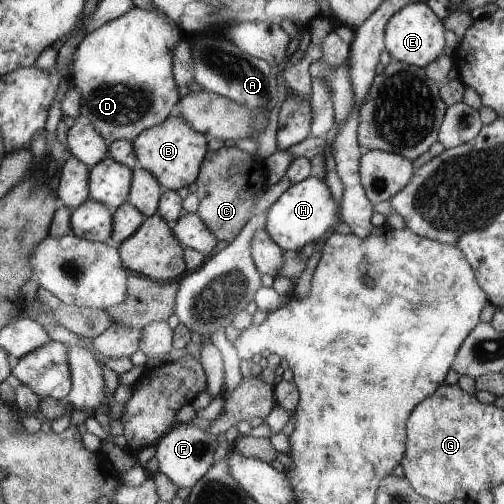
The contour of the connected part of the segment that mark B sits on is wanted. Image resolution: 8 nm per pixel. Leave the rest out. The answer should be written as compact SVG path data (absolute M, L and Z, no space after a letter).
M170 116L161 125L151 127L132 141L140 169L150 172L162 188L178 191L187 188L200 176L201 163L208 155L206 135L194 131L181 117Z

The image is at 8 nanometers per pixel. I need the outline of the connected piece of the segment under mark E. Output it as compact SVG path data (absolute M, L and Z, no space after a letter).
M425 1L414 2L398 10L385 27L385 52L393 61L425 67L440 56L444 48L444 26Z

